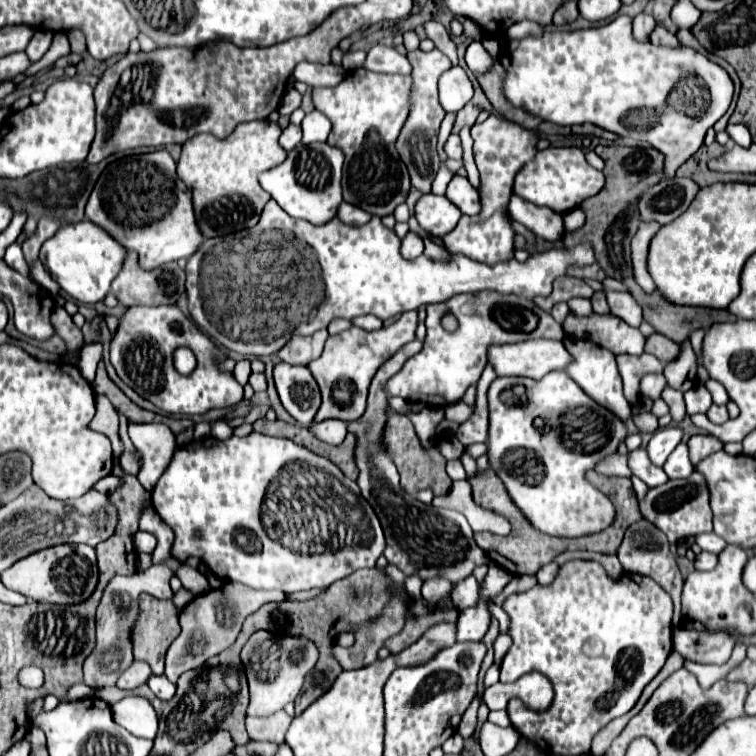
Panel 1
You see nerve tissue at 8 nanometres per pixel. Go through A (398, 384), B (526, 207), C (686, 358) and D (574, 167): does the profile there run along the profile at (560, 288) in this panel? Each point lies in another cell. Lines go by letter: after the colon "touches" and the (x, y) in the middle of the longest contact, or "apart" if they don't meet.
A: touches (540, 307)
B: apart
C: apart
D: apart

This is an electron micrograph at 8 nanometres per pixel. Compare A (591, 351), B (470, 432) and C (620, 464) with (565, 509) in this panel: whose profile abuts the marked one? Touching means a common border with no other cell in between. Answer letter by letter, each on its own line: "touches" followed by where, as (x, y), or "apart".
A: touches (592, 398)
B: touches (487, 409)
C: touches (602, 458)

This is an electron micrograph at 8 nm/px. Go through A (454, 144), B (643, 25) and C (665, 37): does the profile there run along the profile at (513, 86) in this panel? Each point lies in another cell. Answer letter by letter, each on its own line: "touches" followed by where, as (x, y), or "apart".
A: apart
B: touches (634, 36)
C: touches (664, 45)

